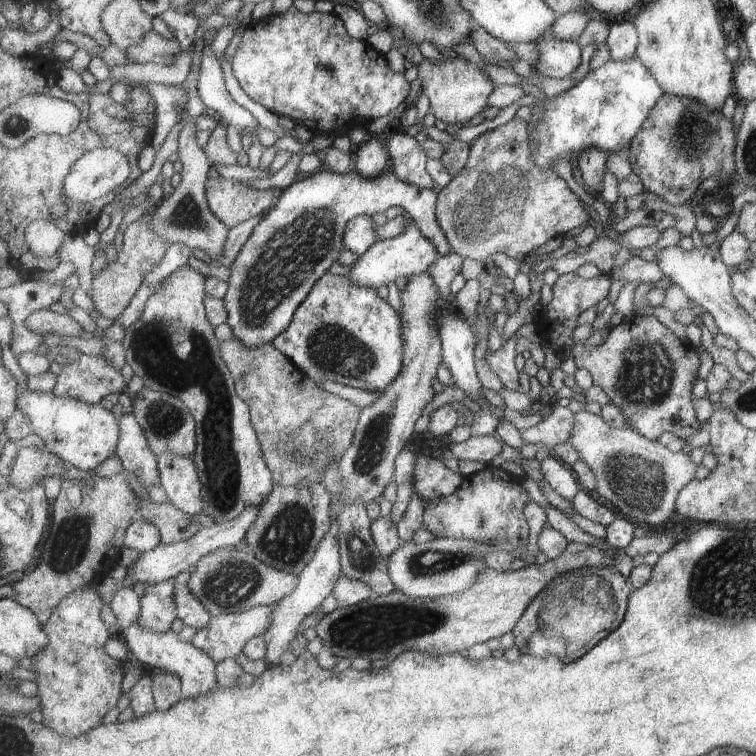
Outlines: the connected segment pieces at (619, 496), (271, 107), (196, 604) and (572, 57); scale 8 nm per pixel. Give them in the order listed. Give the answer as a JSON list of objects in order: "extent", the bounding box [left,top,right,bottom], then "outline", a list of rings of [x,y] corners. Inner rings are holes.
[{"extent":[570,410,699,527],"outline":[[[580,410],[570,443],[594,473],[596,492],[617,506],[625,518],[652,527],[669,520],[679,493],[697,476],[699,465],[689,454],[675,452],[627,426],[613,428],[600,414]]]},{"extent":[231,7,411,137],"outline":[[[293,7],[286,14],[269,15],[245,28],[231,63],[234,76],[250,99],[279,118],[289,116],[313,136],[333,134],[341,137],[353,128],[366,127],[377,118],[391,114],[411,92],[411,84],[404,74],[391,70],[384,54],[367,41],[352,38],[345,22],[334,12],[303,14]]]},{"extent":[174,586,213,630],"outline":[[[187,586],[175,590],[174,602],[178,608],[178,618],[197,630],[208,625],[213,617],[199,597]]]},{"extent":[535,29,582,79],"outline":[[[553,29],[539,40],[539,57],[535,68],[542,77],[555,79],[571,76],[581,66],[582,46],[578,42],[557,40]]]}]

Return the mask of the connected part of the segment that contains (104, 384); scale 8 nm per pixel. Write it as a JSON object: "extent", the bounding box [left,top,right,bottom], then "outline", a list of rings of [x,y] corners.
{"extent":[52,355,128,405],"outline":[[[83,355],[63,366],[52,390],[57,396],[71,397],[92,405],[101,404],[109,394],[120,394],[128,386],[121,369],[107,357]]]}

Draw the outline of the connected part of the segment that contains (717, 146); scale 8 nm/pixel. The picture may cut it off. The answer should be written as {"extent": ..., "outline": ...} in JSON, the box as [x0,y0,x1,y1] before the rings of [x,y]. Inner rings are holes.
{"extent":[629,93,739,206],"outline":[[[666,93],[650,113],[630,146],[629,160],[632,170],[641,178],[644,191],[657,195],[671,206],[681,206],[681,204],[691,204],[691,200],[699,196],[699,188],[703,188],[703,180],[711,176],[715,176],[715,180],[722,181],[723,184],[727,184],[727,180],[735,180],[735,172],[737,172],[735,152],[739,144],[739,128],[735,128],[733,124],[735,122],[727,118],[722,110],[711,110],[699,100]]]}

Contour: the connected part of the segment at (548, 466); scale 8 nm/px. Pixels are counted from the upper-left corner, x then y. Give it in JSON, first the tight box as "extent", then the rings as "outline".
{"extent":[541,454,582,502],"outline":[[[552,454],[541,462],[542,476],[559,495],[572,502],[582,489],[577,475],[563,462],[551,457]]]}

